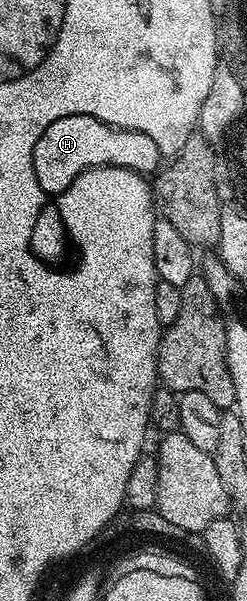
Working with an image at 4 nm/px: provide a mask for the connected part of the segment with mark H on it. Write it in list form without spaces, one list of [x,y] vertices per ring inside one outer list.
[[[66,115],[62,119],[54,119],[54,123],[50,123],[34,143],[34,175],[44,194],[58,195],[66,191],[78,175],[91,169],[101,169],[103,165],[122,167],[141,175],[151,174],[157,168],[156,157],[158,150],[148,133],[117,129],[115,125],[108,125],[90,115]]]

